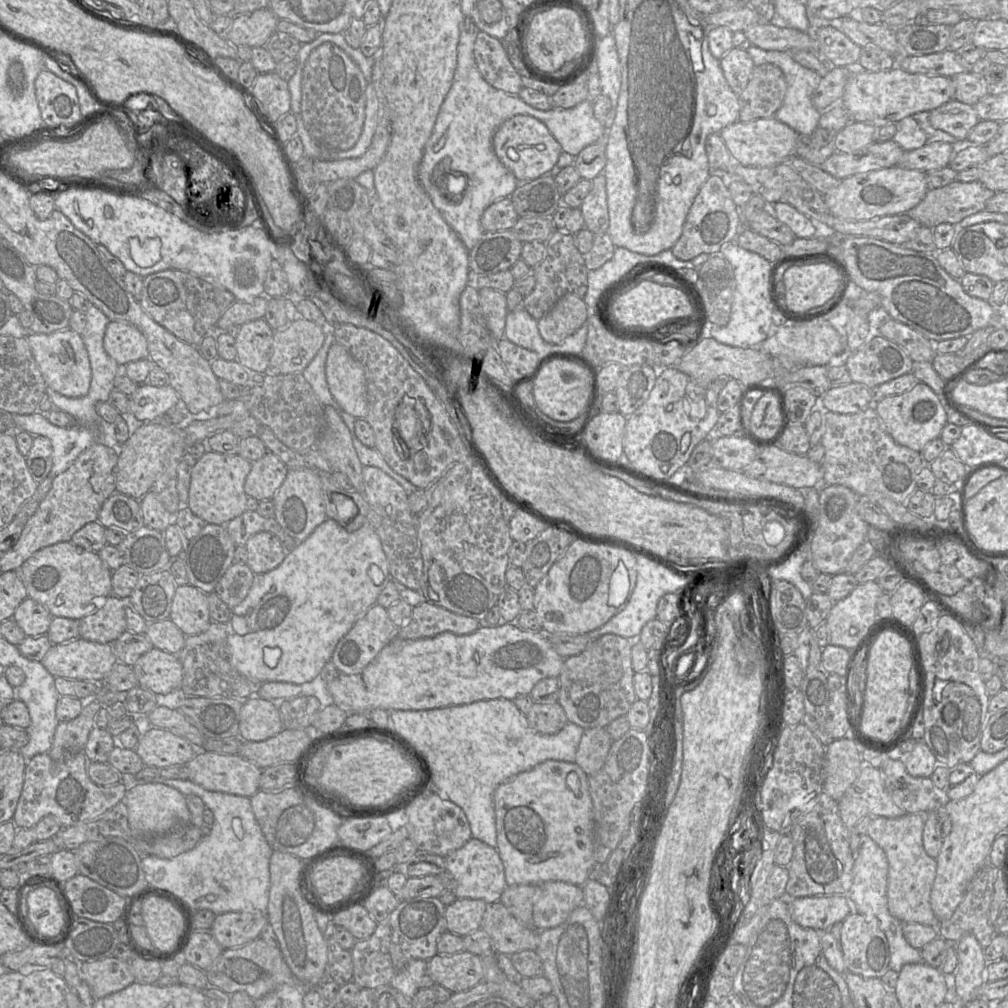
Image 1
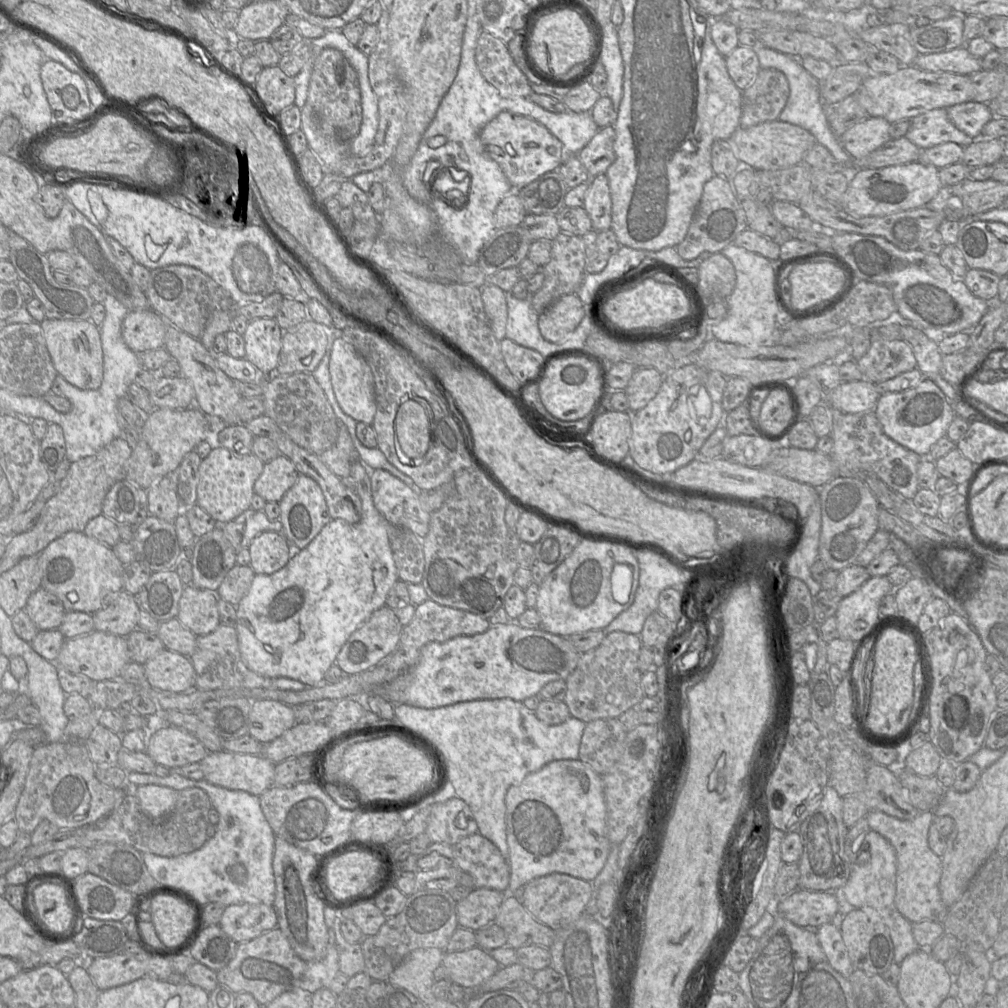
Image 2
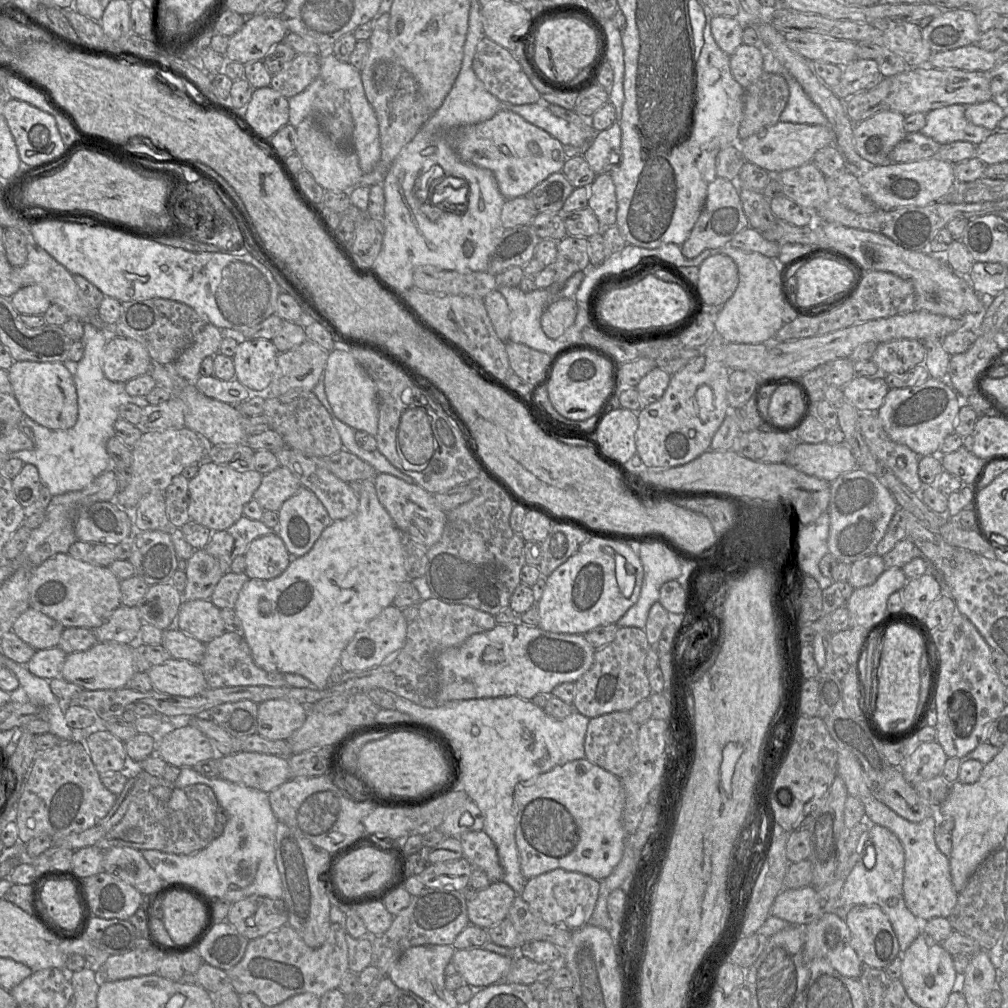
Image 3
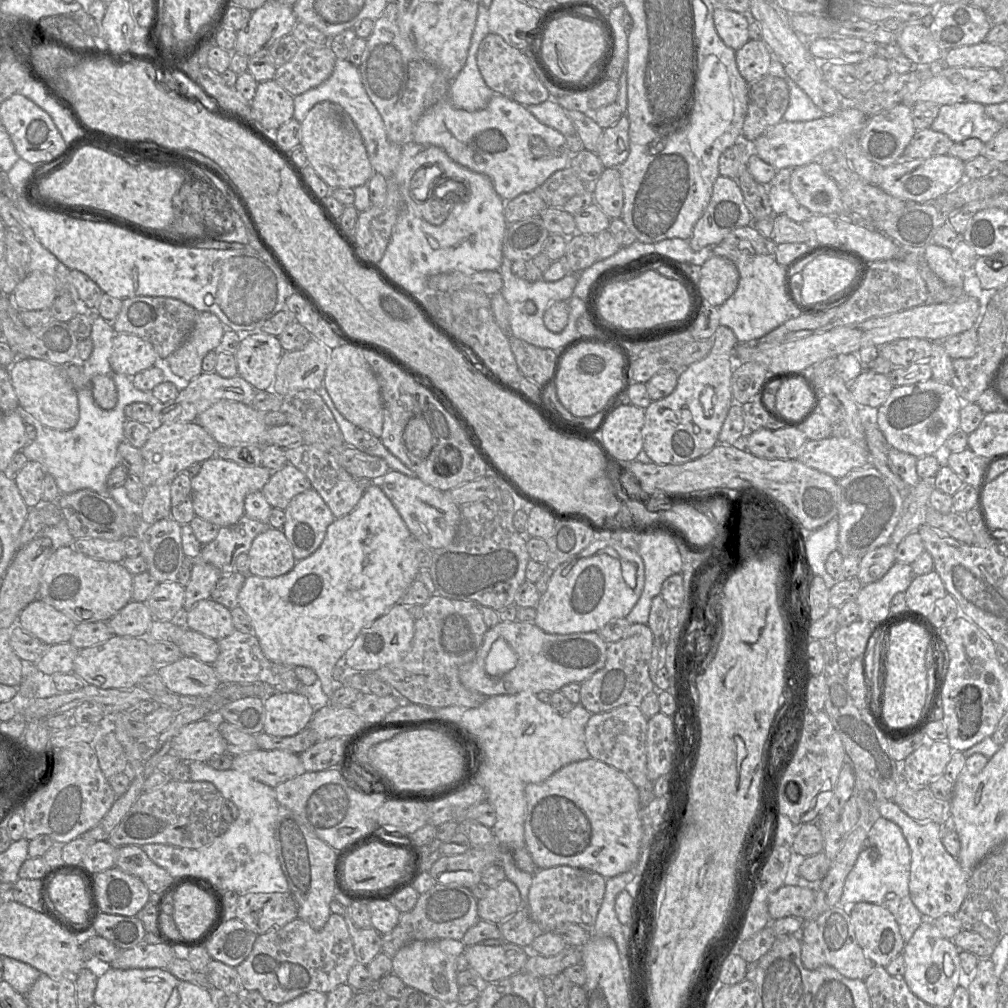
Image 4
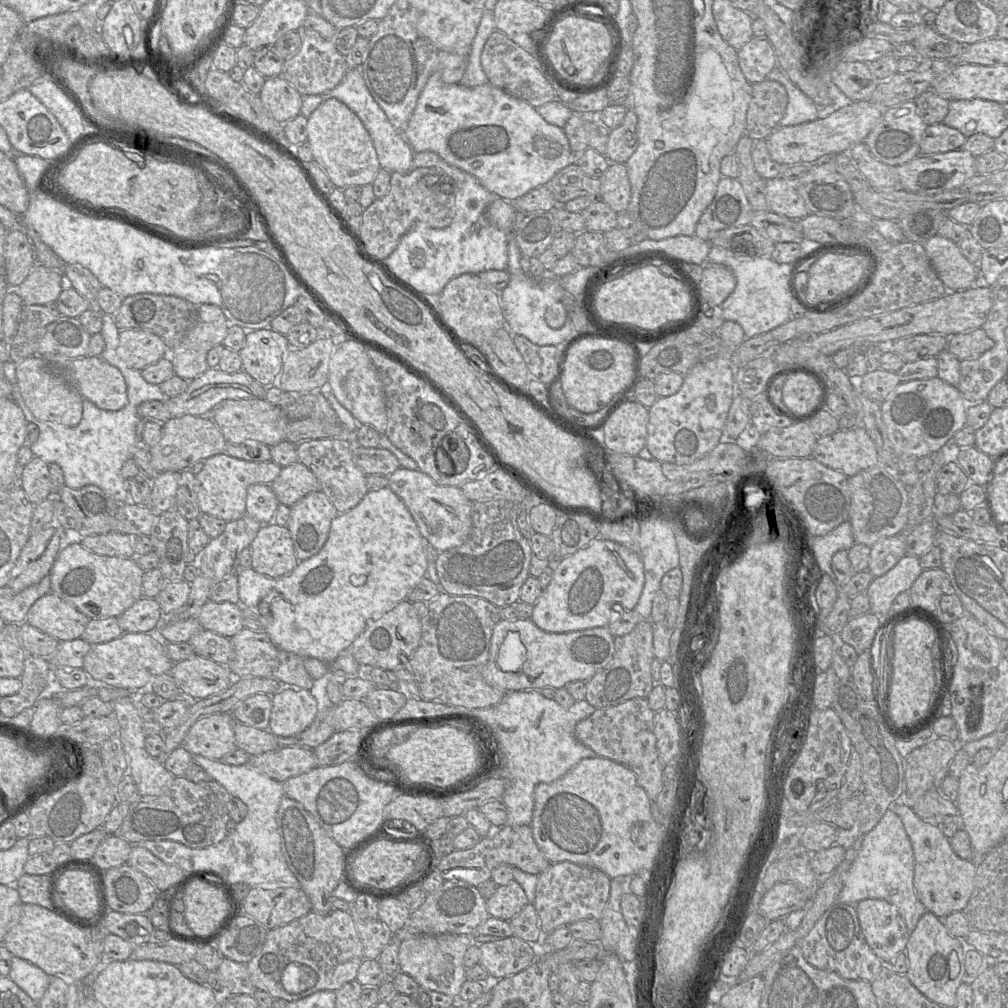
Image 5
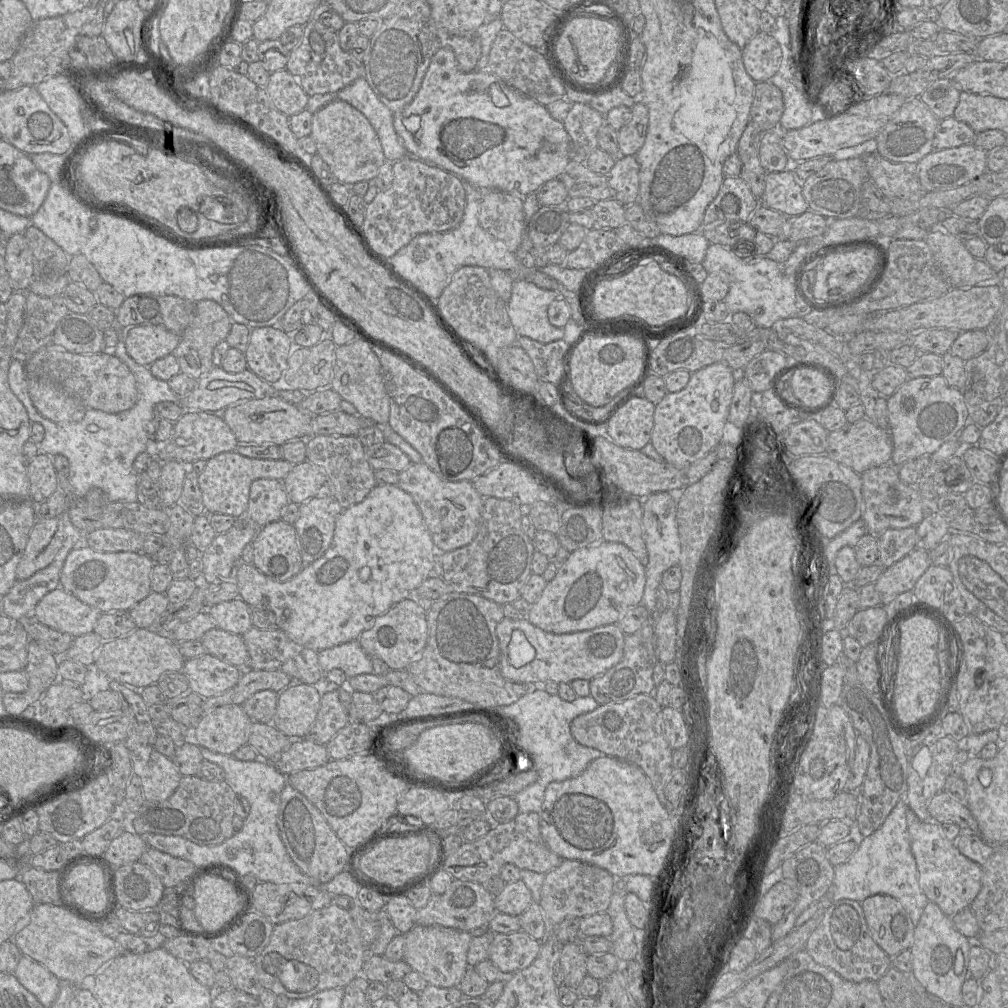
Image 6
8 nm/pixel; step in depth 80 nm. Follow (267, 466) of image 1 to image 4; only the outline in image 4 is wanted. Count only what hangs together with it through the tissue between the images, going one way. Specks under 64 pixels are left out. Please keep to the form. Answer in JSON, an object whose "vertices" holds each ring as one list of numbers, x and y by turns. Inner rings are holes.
{"vertices":[[287,463,281,469,273,471,261,492,273,508,284,510,296,495,309,489,312,489,312,485,307,476]]}

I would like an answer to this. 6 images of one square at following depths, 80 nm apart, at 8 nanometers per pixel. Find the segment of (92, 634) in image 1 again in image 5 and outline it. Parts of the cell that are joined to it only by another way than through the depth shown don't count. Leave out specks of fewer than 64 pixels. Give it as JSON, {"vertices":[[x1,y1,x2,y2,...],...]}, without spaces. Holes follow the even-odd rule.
{"vertices":[[142,597,118,616,118,622,124,632,149,632,157,626,161,616,156,598]]}

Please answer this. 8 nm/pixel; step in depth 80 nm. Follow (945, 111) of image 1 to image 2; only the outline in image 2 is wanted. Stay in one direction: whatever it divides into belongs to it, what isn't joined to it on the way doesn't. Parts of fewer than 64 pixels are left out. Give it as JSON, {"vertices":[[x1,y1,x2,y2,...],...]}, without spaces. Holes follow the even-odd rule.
{"vertices":[[964,102,947,108,951,122,972,138,980,138,983,127,995,116,987,103]]}

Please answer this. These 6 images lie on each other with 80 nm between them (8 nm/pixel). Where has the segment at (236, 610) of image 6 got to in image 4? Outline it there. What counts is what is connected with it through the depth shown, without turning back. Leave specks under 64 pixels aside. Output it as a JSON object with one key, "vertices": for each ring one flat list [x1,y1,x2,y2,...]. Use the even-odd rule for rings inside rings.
{"vertices":[[211,599,201,600,187,611,184,626,217,641,235,631,231,610]]}

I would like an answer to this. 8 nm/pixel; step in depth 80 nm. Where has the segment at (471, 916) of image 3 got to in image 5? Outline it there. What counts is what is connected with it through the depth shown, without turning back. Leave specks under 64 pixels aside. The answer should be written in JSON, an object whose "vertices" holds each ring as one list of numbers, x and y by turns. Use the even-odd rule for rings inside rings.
{"vertices":[[513,879,506,885,497,887,494,894,486,900,489,916,509,921,528,904,523,888]]}

